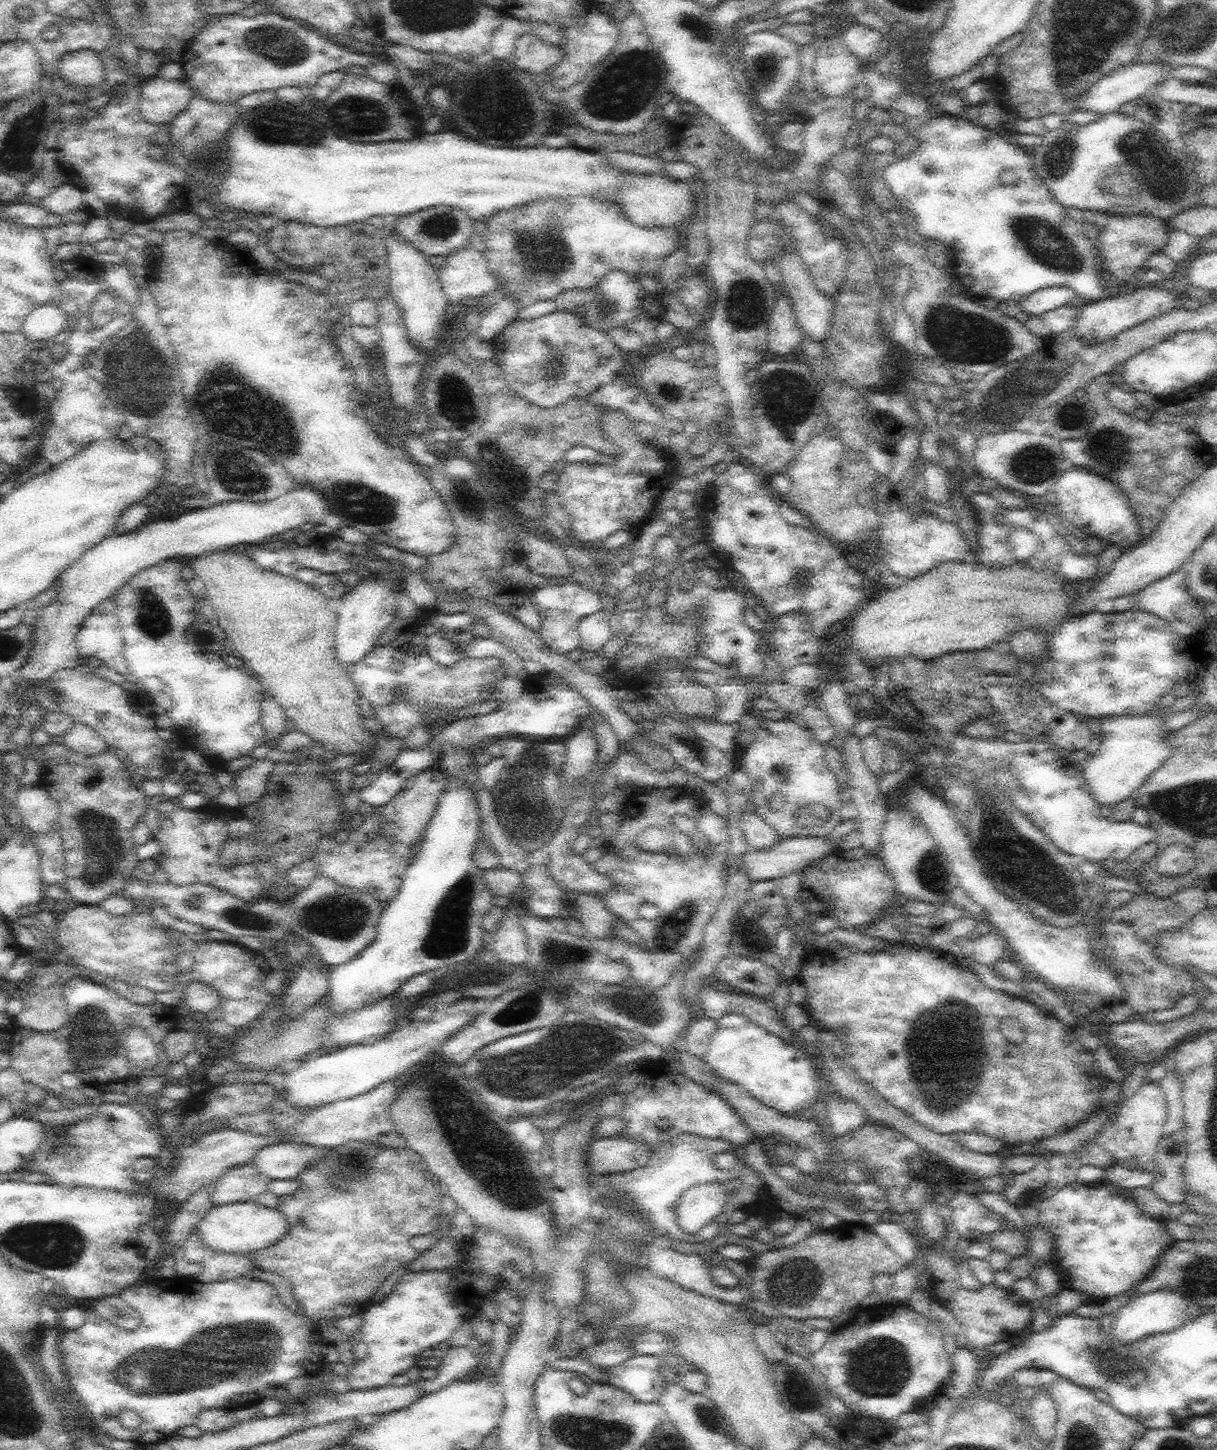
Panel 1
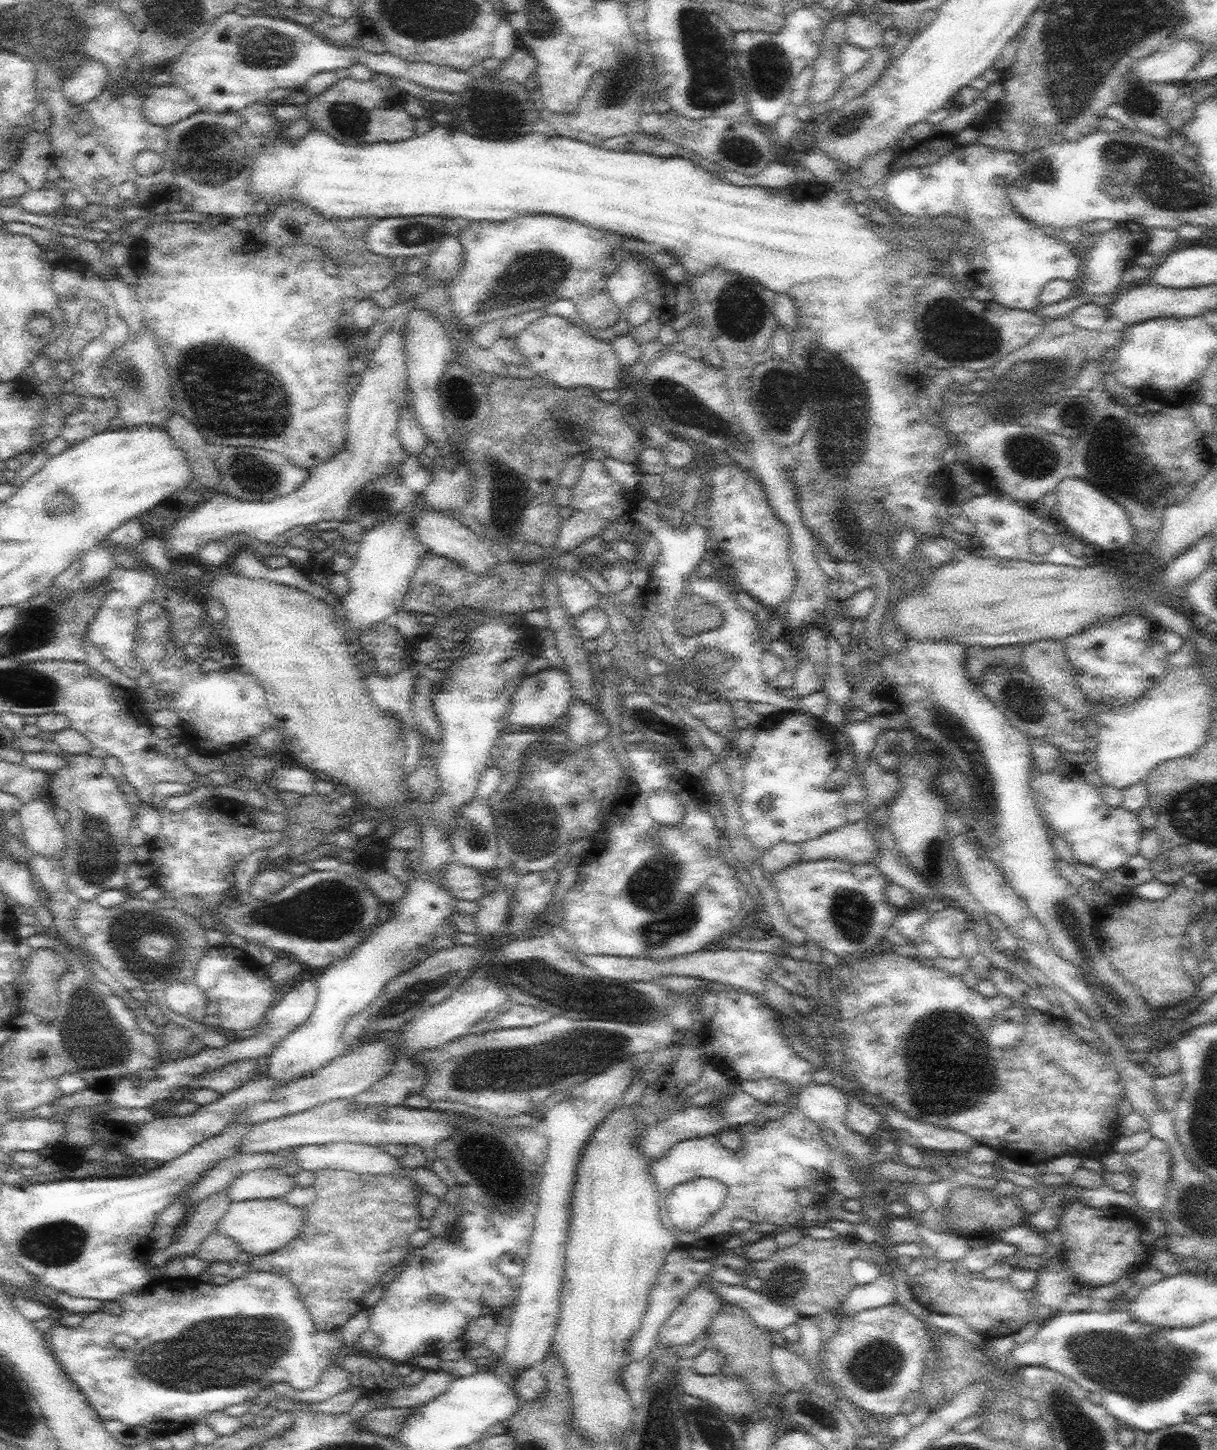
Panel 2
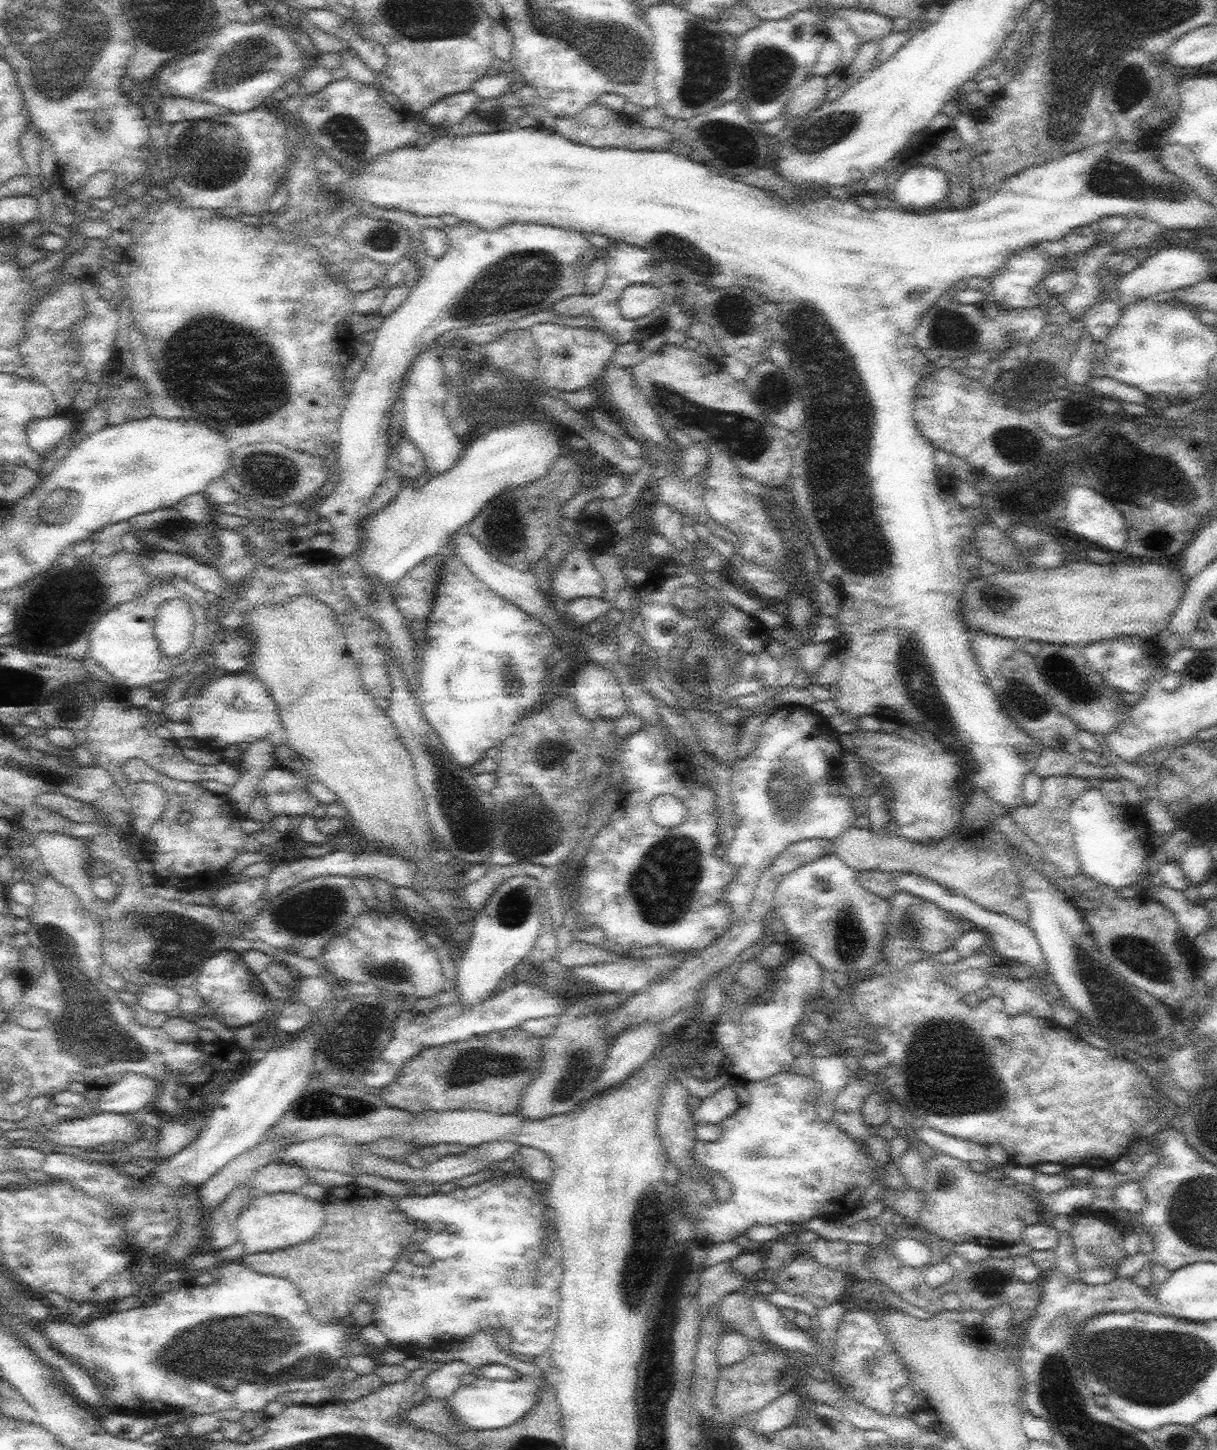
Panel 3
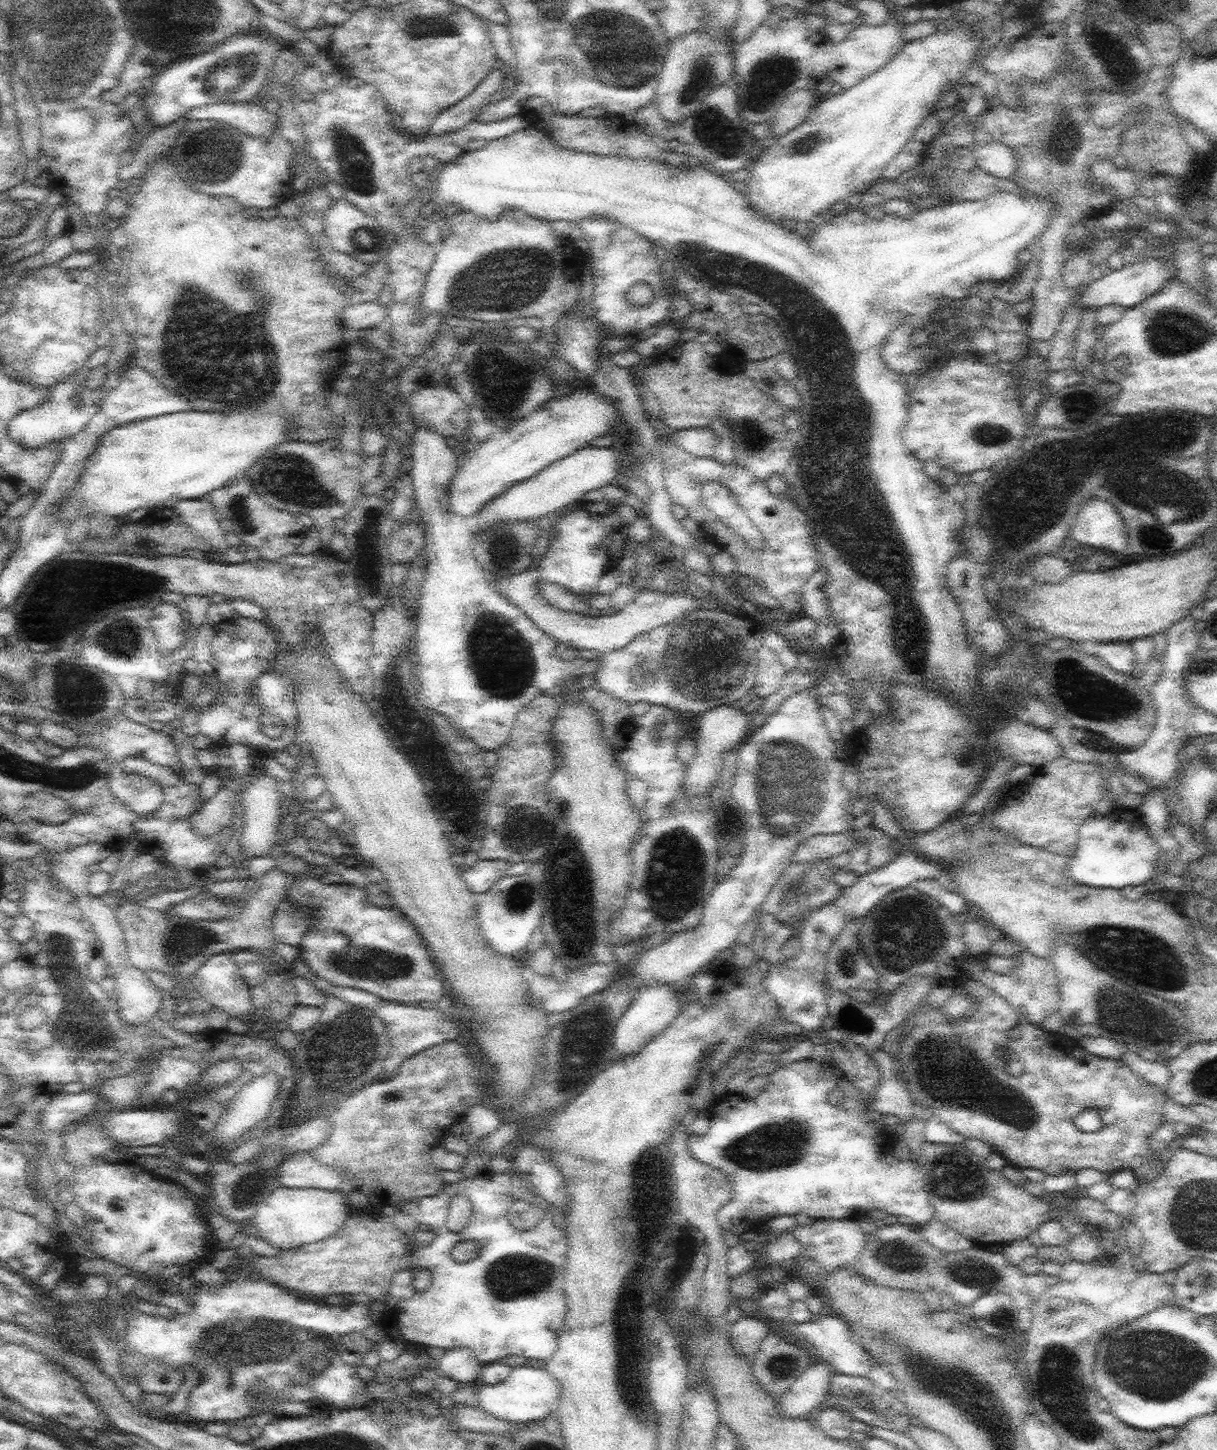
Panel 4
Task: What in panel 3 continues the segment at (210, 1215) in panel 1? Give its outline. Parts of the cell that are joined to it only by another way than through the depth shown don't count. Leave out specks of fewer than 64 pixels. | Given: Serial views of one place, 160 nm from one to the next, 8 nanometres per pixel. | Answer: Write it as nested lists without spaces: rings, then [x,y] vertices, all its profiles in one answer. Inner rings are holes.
[[[276,1193],[256,1197],[238,1215],[239,1240],[246,1254],[281,1251],[314,1238],[325,1223],[324,1205],[321,1200],[298,1193]]]

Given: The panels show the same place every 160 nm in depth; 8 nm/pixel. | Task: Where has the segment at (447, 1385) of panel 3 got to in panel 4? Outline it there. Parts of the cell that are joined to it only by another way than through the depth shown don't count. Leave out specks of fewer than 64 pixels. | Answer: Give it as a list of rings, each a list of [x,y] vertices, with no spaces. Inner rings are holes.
[[[456,1348],[446,1351],[440,1360],[438,1370],[444,1376],[448,1376],[450,1380],[466,1384],[479,1377],[483,1367],[478,1362],[474,1352],[468,1350],[468,1348]]]

